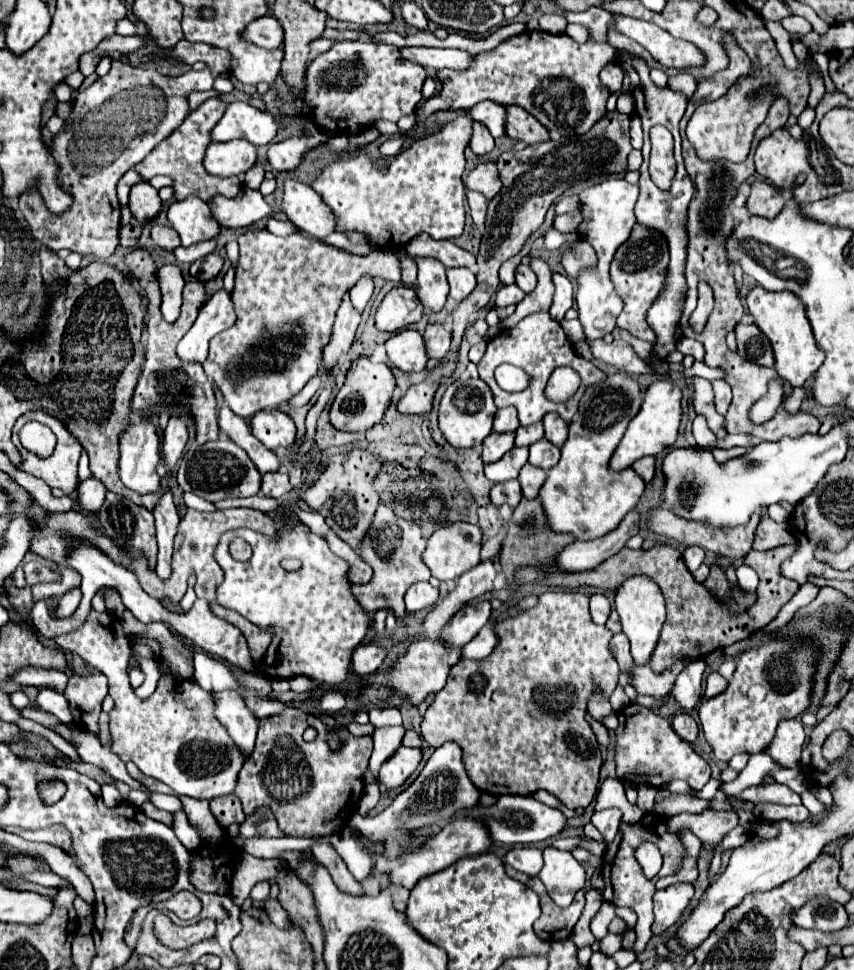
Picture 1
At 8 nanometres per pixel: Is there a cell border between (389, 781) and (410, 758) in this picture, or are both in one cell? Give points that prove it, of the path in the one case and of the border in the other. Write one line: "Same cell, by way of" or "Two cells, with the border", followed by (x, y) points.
Same cell, by way of (396, 769)

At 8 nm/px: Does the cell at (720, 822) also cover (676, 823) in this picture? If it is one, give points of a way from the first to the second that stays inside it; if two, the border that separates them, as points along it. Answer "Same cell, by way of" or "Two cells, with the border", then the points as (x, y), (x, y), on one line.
Same cell, by way of (698, 822)

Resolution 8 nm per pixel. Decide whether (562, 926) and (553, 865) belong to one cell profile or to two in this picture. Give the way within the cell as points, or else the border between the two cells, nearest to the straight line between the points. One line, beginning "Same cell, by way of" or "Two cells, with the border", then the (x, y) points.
Two cells, with the border (538, 876), (540, 881), (546, 886), (548, 895), (558, 907), (569, 907), (576, 893), (583, 890)

